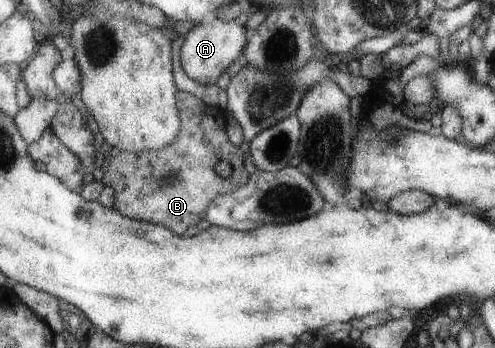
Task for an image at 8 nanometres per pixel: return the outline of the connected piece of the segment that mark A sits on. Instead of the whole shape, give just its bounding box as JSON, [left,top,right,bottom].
[179,17,250,85]

